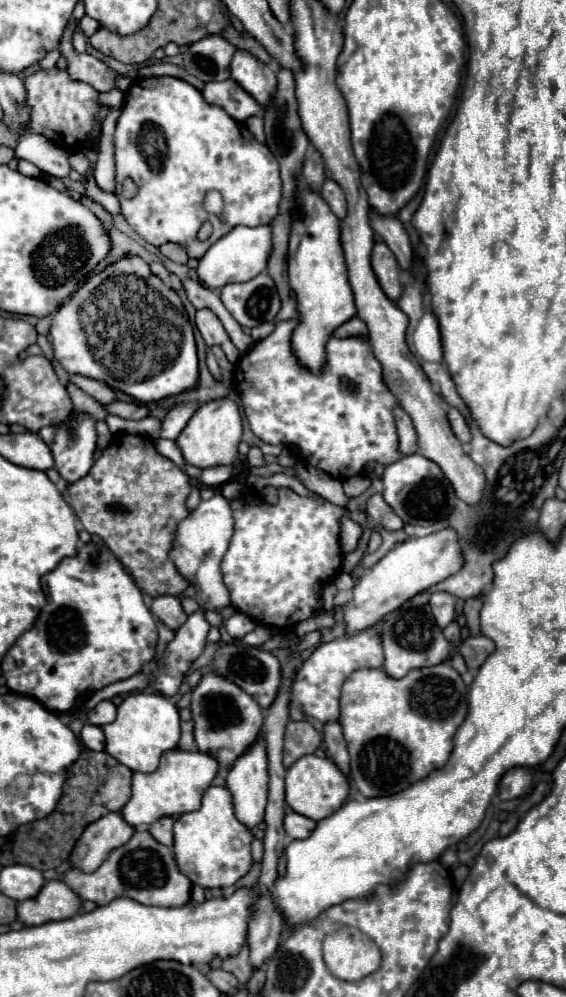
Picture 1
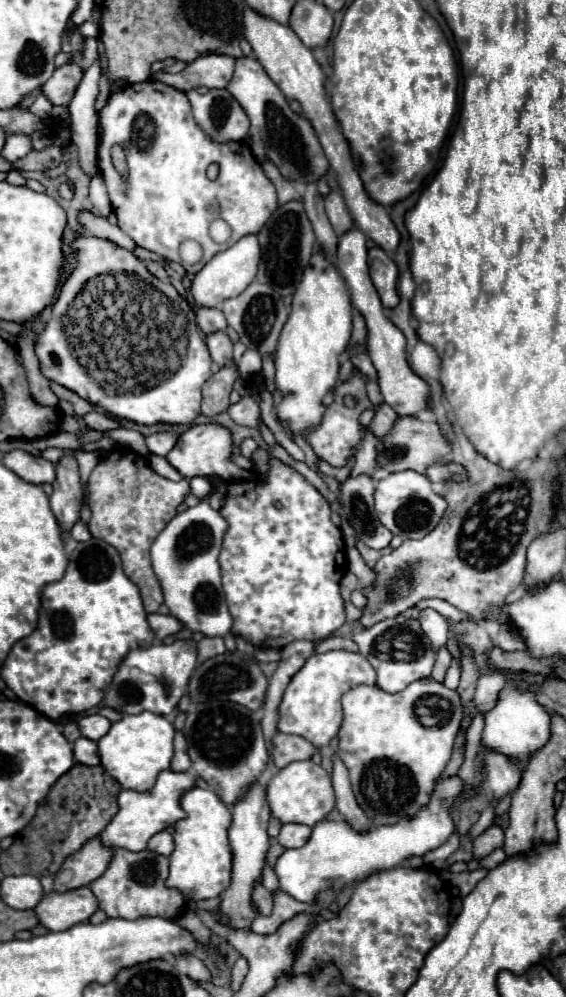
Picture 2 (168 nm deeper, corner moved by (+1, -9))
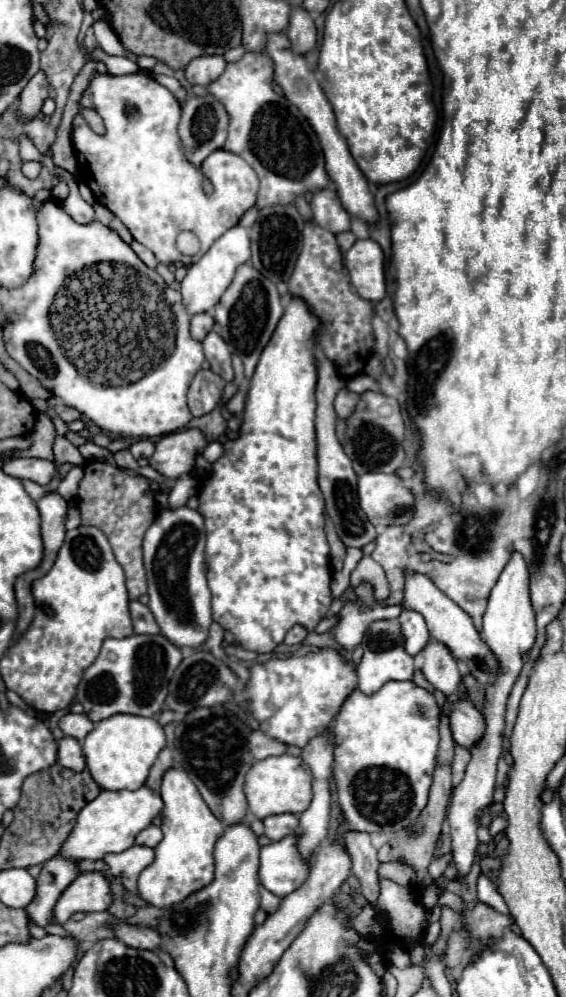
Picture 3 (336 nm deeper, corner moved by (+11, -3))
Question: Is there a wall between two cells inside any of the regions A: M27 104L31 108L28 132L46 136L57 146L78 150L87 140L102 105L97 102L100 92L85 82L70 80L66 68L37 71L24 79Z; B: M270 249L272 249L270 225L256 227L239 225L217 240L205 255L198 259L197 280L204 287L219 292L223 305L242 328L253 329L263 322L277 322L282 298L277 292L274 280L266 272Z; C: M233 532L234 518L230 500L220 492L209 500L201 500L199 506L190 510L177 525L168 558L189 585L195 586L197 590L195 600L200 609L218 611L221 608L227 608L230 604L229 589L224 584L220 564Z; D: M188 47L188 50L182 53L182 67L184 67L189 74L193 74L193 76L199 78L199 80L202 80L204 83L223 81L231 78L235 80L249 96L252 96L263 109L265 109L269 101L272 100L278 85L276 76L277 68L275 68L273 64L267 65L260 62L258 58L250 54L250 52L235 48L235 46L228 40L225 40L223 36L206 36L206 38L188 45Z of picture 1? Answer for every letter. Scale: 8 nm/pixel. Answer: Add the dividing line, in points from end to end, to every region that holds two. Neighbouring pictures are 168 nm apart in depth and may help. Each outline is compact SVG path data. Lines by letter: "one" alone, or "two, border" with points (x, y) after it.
A: one
B: two, border (265, 271), (261, 271), (245, 281), (229, 282), (218, 291)
C: one
D: two, border (238, 49), (232, 56), (229, 64), (230, 77)

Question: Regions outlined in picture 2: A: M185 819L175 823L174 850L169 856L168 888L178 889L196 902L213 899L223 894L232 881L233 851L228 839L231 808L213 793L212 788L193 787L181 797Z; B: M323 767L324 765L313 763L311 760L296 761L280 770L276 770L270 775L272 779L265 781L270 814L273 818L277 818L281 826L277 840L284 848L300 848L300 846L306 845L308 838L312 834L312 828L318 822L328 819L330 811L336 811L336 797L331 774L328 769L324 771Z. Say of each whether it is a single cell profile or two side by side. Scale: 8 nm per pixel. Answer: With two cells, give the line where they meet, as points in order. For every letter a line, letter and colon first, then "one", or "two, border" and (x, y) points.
A: one
B: two, border (280, 824), (288, 822), (301, 823), (307, 824), (311, 828)

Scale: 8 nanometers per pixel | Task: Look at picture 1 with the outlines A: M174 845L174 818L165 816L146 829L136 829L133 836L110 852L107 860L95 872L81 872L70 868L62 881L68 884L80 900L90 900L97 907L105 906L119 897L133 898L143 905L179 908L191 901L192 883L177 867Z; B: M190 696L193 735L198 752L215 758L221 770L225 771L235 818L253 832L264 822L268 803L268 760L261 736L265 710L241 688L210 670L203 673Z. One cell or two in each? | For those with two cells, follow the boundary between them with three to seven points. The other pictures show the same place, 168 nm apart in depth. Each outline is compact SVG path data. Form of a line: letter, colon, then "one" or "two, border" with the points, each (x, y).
A: two, border (146, 828), (160, 843), (171, 848)
B: two, border (261, 736), (242, 754), (226, 772)

